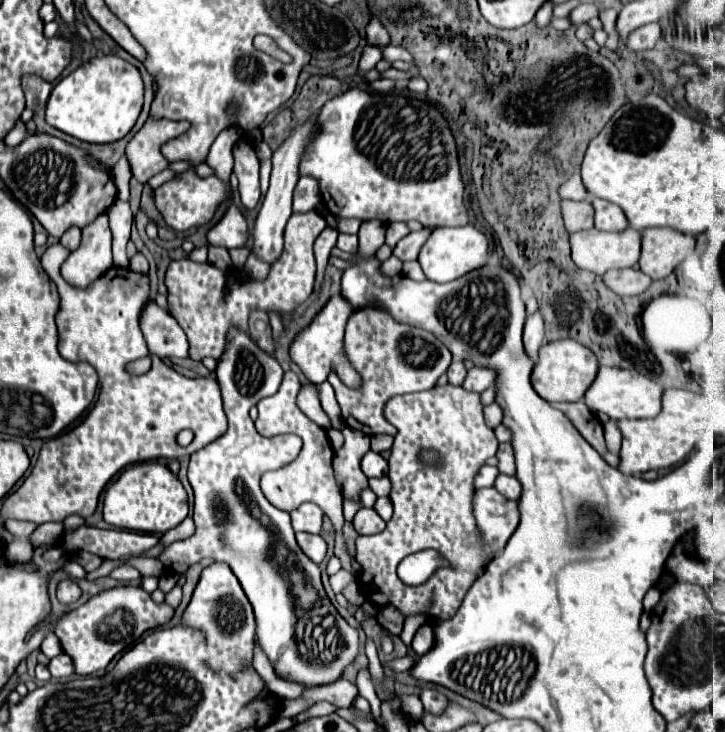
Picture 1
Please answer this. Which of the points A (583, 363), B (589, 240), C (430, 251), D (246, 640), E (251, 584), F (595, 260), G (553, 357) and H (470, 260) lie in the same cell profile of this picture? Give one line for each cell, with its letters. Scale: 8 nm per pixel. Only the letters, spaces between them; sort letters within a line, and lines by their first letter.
A G
B F
C H
D
E

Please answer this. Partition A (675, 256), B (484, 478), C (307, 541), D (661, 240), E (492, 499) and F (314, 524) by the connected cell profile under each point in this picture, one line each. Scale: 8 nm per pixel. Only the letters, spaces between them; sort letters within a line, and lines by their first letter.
A D
B
C
E
F

